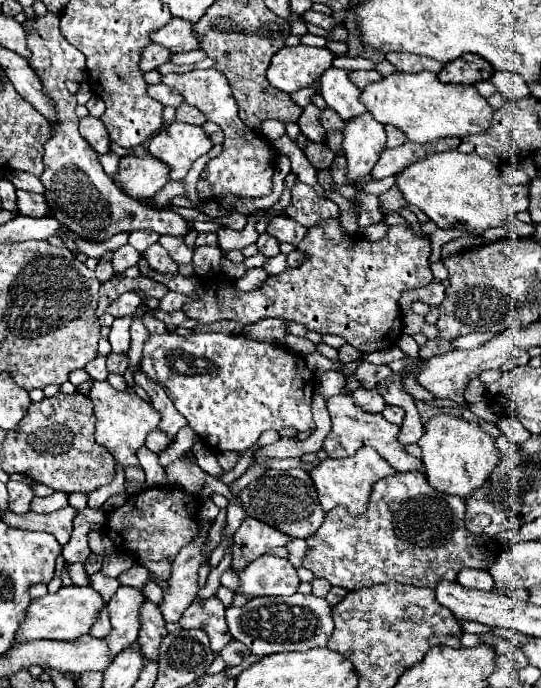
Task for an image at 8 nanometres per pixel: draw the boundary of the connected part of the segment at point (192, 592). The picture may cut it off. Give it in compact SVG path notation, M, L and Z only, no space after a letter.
M204 538L190 542L172 560L172 574L166 580L164 598L158 604L166 622L178 622L180 614L192 604L198 592L198 568L202 564L204 542Z

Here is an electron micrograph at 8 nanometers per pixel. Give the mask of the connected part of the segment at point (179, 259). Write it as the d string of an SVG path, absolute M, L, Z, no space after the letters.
M160 236L160 246L166 248L168 256L176 262L176 264L190 264L192 262L192 248L188 248L184 244L184 238L178 236Z

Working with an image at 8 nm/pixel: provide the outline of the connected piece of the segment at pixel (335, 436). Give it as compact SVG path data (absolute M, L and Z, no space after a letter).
M340 394L328 400L328 412L332 418L332 430L324 440L324 450L328 452L330 458L346 458L346 456L354 456L354 452L362 446L372 446L374 450L378 450L378 454L396 470L396 472L408 472L408 470L416 470L416 472L424 472L424 464L420 458L412 456L406 452L406 446L400 446L400 440L396 438L396 434L400 434L400 426L392 426L392 422L388 422L382 414L366 414L364 410L360 410L350 394Z

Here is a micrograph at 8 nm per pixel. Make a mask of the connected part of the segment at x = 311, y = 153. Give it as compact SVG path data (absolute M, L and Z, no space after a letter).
M306 138L306 144L304 144L304 154L306 158L312 162L312 166L316 170L326 170L330 168L332 160L334 160L334 152L330 148L326 148L326 144L318 144L310 138Z

